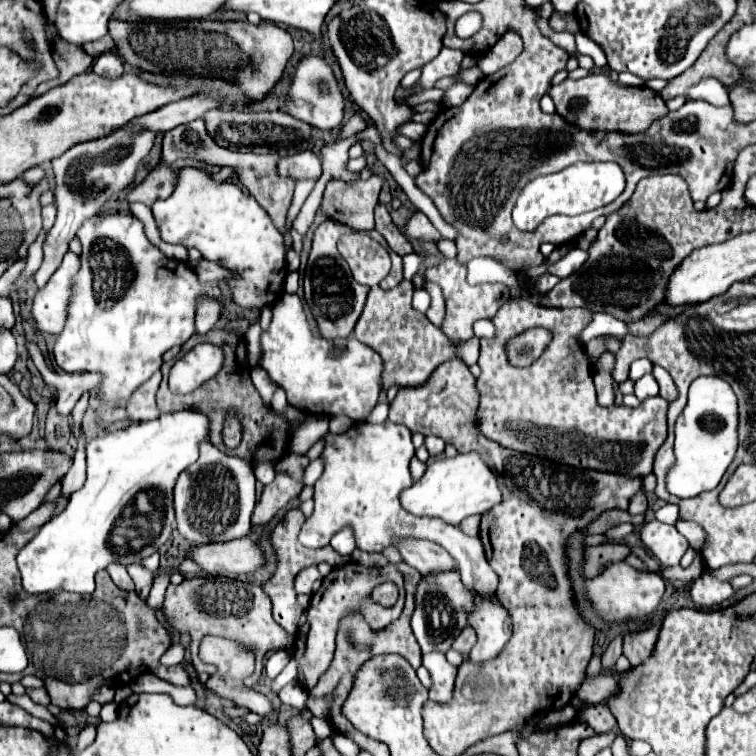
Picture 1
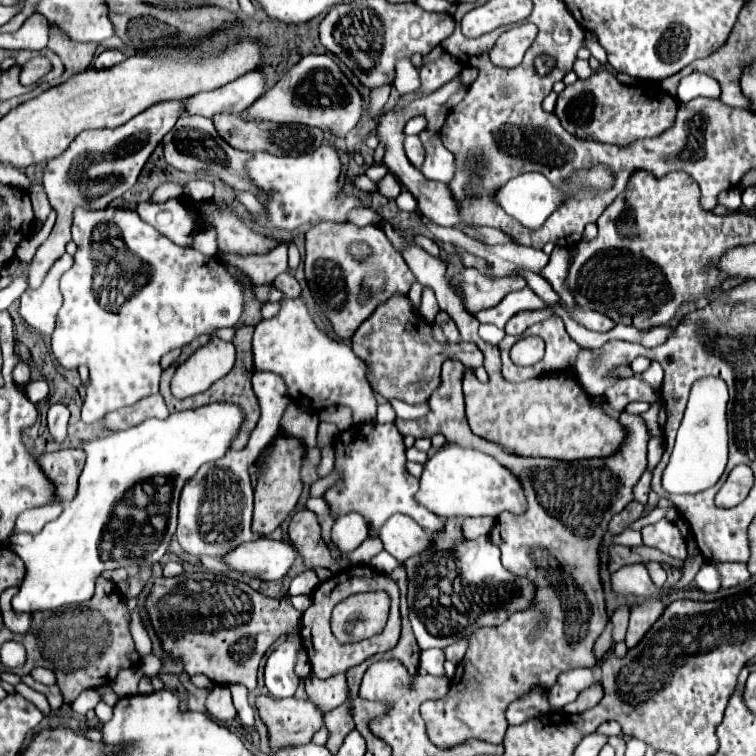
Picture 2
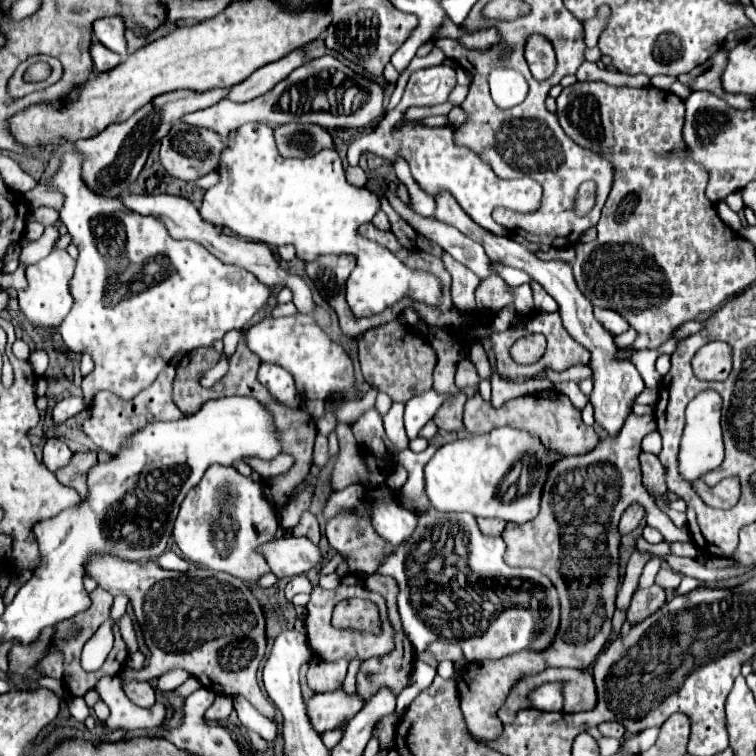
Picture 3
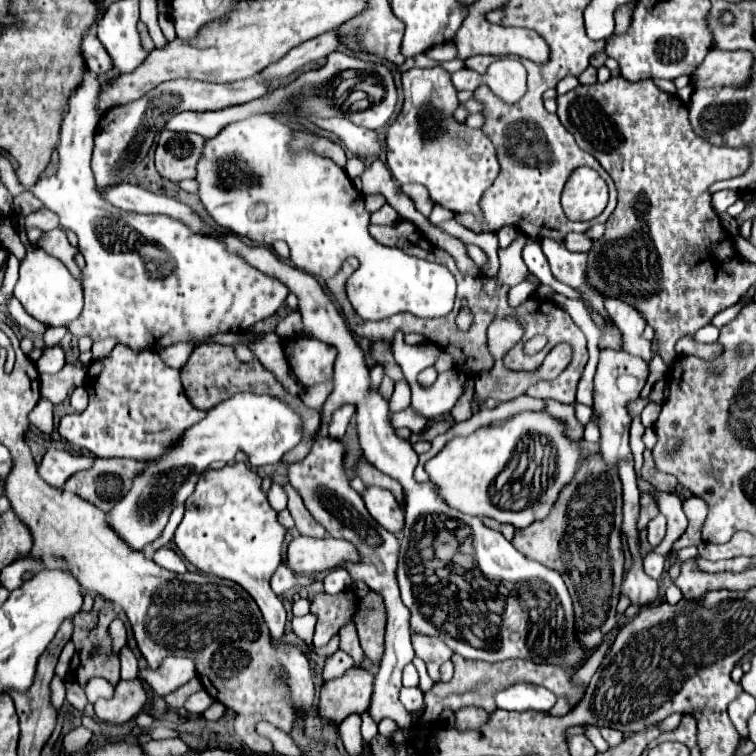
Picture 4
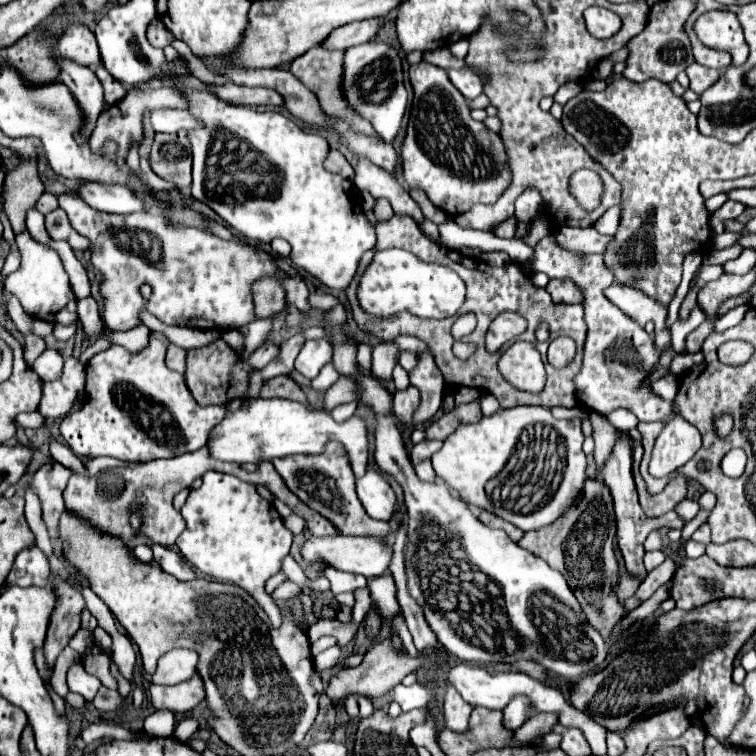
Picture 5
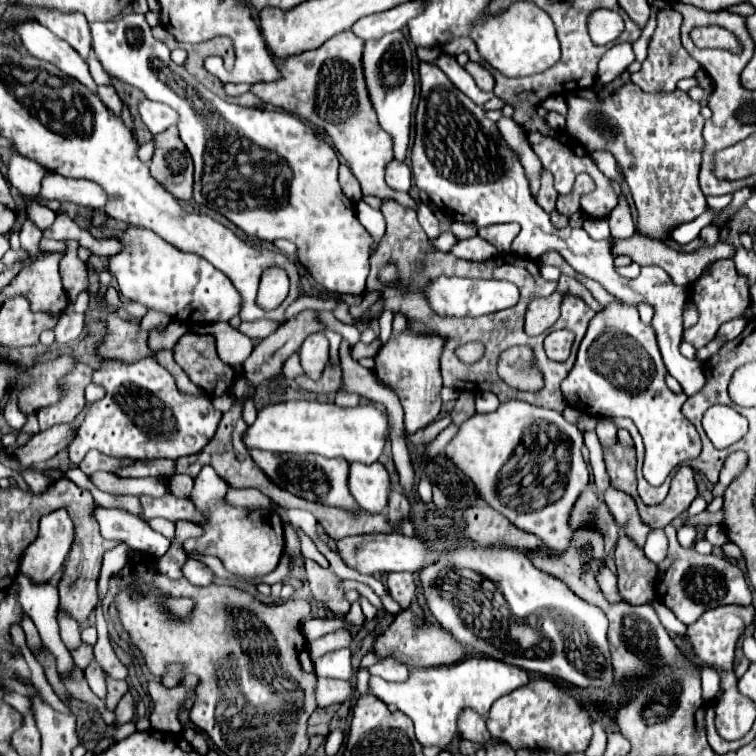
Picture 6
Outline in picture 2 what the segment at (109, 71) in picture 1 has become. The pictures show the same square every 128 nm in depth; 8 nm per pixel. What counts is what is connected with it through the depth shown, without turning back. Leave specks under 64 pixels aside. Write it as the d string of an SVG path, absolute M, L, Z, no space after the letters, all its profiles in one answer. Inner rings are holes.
M102 50L98 56L96 56L96 60L94 60L94 68L96 70L106 70L106 68L112 68L112 66L116 66L116 64L120 64L122 60L124 60L126 56L120 52L120 50Z

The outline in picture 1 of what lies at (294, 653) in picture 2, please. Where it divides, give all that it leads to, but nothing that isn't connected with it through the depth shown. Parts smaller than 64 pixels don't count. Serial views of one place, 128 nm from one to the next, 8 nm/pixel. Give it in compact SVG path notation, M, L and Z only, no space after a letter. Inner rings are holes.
M284 648L276 650L276 652L268 658L268 662L266 662L266 676L268 676L270 682L282 672L282 668L286 666L286 662L288 662L288 654L286 654ZM292 682L292 684L286 684L284 688L280 688L278 696L284 704L294 706L296 710L306 710L306 690L300 688L298 682Z

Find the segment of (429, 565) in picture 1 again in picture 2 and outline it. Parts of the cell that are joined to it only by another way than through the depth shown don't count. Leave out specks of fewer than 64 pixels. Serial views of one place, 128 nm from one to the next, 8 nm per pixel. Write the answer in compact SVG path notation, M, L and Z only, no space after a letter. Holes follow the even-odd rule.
M394 514L388 518L384 526L380 526L378 538L384 544L384 550L402 562L420 554L430 544L428 532L424 532L424 528L406 514Z

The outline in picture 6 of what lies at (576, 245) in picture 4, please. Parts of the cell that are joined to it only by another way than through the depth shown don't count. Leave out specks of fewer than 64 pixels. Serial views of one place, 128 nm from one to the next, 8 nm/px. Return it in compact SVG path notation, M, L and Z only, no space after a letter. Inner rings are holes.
M634 234L632 238L628 240L614 240L614 248L612 248L614 256L628 256L632 258L632 262L638 262L640 266L646 266L646 264L654 264L654 266L660 266L668 272L668 276L678 284L678 286L688 286L692 284L692 280L696 280L704 266L706 264L712 264L716 262L718 258L730 258L734 254L734 250L730 246L714 246L714 248L708 248L706 252L700 250L700 252L692 252L692 254L682 254L682 252L676 252L668 246L664 246L660 240L654 240L654 238L648 238L648 236L642 236L642 234Z

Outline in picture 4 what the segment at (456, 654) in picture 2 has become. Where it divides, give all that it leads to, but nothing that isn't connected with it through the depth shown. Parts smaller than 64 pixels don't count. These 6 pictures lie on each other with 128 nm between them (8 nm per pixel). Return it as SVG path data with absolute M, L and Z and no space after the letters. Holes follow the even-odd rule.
M412 632L412 646L416 650L416 656L420 656L426 662L428 674L434 682L440 682L440 666L450 660L452 650L438 638L420 636Z

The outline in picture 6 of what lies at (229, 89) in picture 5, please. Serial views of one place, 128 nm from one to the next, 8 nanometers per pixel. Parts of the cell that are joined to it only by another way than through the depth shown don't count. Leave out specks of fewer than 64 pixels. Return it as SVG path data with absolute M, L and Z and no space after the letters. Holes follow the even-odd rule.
M352 30L340 32L316 50L286 58L286 62L280 66L282 76L278 80L270 84L254 84L250 90L262 102L302 116L318 128L326 130L334 142L334 148L346 160L348 168L360 182L364 194L372 194L378 198L394 198L404 206L416 208L416 202L408 194L388 188L384 180L386 166L394 160L392 136L388 136L376 120L376 110L372 108L368 86L364 80L364 66L360 62L362 52L364 40L360 40Z

